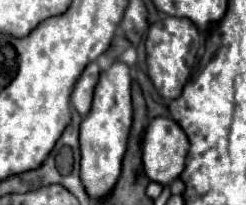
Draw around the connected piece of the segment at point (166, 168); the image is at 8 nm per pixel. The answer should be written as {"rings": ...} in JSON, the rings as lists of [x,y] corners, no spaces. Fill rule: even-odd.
{"rings":[[[157,116],[149,122],[143,138],[143,168],[149,180],[171,184],[185,168],[189,138],[173,118]]]}

